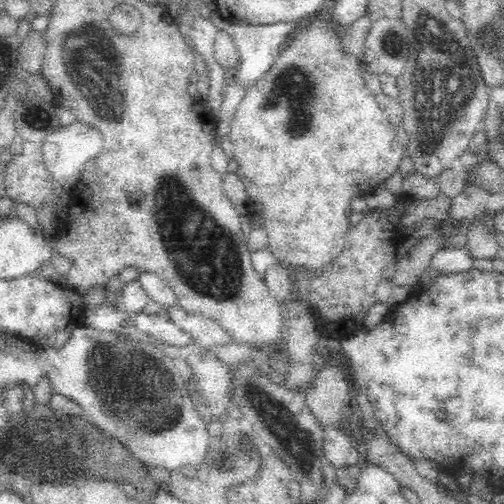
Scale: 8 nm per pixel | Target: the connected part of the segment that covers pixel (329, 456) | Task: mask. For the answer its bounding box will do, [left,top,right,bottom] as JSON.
[324,426,360,469]

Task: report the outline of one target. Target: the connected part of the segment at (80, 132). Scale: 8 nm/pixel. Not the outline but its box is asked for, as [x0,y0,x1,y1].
[40,122,99,193]

